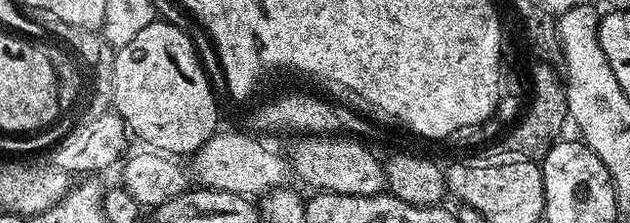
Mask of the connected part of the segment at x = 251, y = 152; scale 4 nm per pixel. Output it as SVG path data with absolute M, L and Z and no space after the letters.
M244 130L240 132L217 131L216 135L210 137L197 152L191 153L191 179L201 188L226 190L249 198L271 192L274 188L285 187L290 180L289 161L281 153L280 157L278 153L271 152L263 142L265 142L263 139Z

